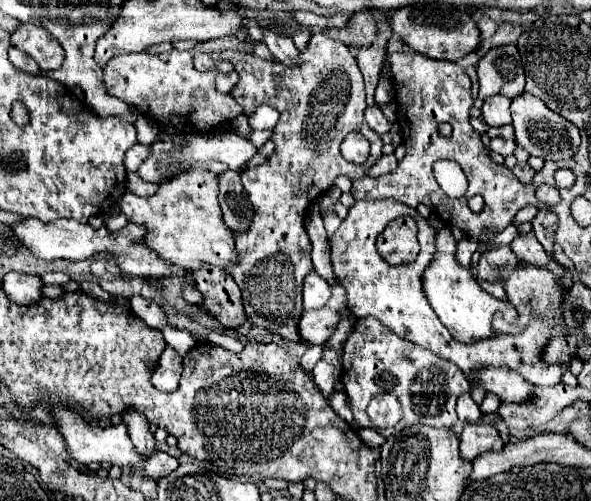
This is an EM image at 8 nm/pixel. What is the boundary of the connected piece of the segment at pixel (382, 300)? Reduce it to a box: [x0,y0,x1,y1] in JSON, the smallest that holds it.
[332,199,562,387]

